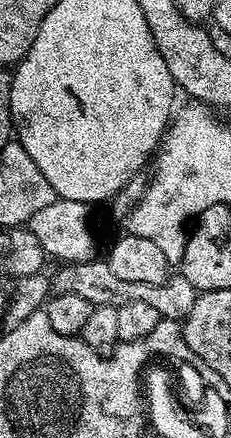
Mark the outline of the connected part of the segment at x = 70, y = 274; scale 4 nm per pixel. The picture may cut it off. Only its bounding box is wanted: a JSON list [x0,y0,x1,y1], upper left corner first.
[51,259,197,323]

